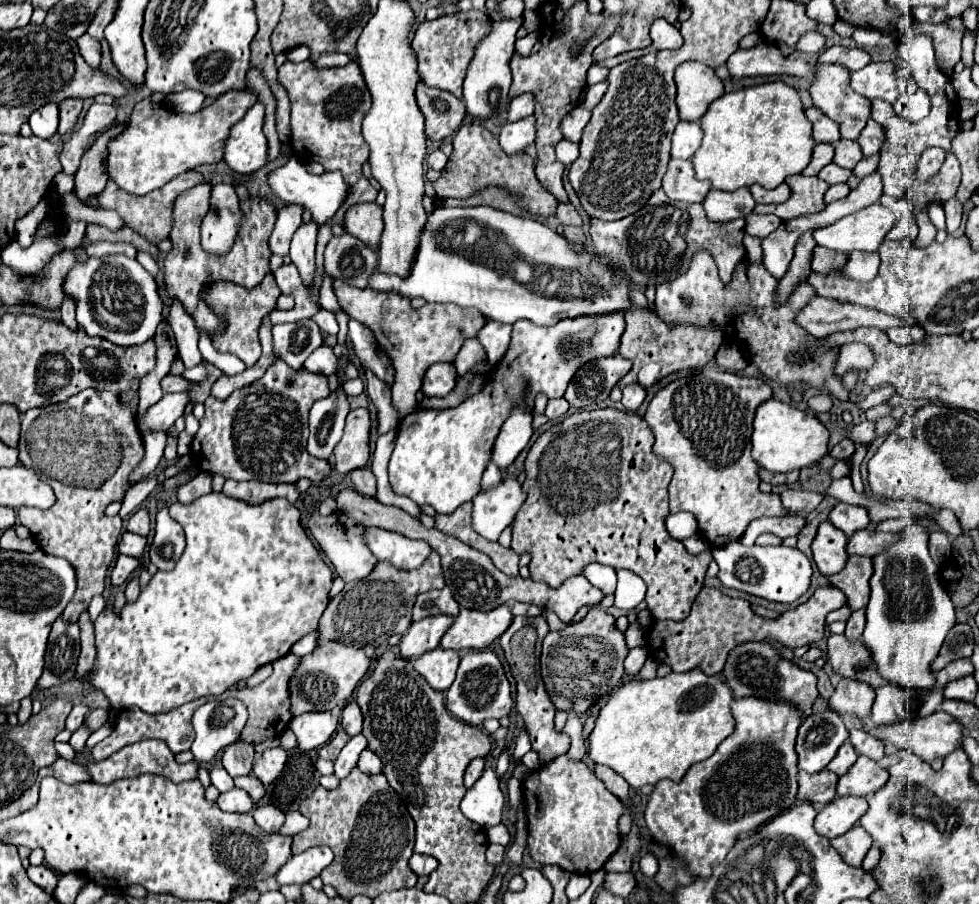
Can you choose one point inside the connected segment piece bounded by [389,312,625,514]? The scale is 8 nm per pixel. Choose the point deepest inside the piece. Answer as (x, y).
(439, 456)

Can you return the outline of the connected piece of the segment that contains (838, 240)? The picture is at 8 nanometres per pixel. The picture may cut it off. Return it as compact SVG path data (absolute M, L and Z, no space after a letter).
M881 202L871 204L855 212L853 216L845 216L827 228L819 228L813 232L813 238L819 246L837 250L837 252L853 252L853 250L879 250L885 234L891 230L895 222L895 214L881 206Z

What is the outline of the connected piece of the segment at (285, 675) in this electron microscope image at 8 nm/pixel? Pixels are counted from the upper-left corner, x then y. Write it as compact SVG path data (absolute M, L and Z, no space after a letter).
M289 652L287 656L273 662L273 674L263 684L259 684L255 688L231 688L231 690L225 692L223 698L233 696L233 698L241 700L249 710L249 720L247 720L247 726L245 726L245 730L241 734L241 740L257 746L257 744L267 742L269 738L281 736L283 730L289 726L289 722L293 718L291 716L291 702L289 702L289 698L291 698L289 682L291 682L291 676L295 674L295 668L299 666L299 660L301 660L299 656Z

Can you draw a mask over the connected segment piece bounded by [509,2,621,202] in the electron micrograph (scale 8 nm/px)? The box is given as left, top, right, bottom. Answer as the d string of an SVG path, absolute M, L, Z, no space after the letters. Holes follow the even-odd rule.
M587 2L575 4L575 8L567 10L565 14L555 8L547 6L543 10L543 22L541 22L541 44L543 48L537 54L531 56L517 56L511 58L511 70L513 70L513 84L509 94L523 94L531 92L535 96L535 116L537 116L537 164L535 174L537 180L555 196L557 202L569 202L567 192L563 188L561 176L565 166L557 162L555 158L555 146L563 140L559 132L559 122L567 112L571 112L579 104L581 90L585 88L585 74L589 66L593 64L591 52L593 48L606 40L621 21L617 15L599 16L587 12ZM593 36L593 38L591 38ZM573 48L579 48L577 54L573 54Z

